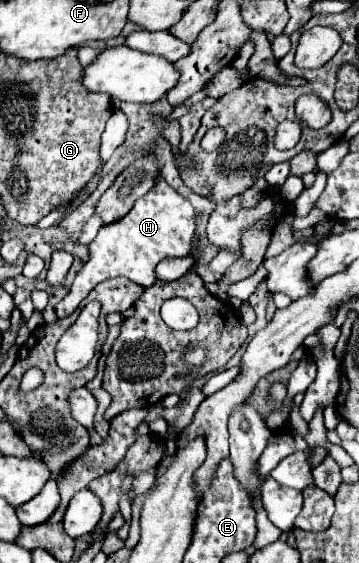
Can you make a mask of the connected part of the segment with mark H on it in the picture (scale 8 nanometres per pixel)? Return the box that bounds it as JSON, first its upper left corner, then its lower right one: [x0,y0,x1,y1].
[56,178,196,318]

